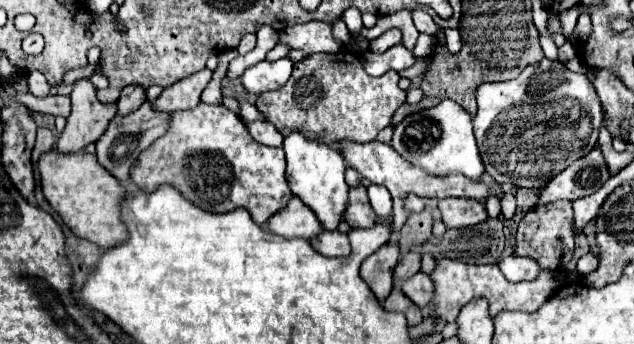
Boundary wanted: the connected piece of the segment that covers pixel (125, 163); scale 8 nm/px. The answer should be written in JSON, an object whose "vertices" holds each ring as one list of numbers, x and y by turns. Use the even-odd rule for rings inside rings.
{"vertices":[[144,102,136,112,126,114,126,116,116,116,104,136,96,142,96,158,98,162,120,182,130,180,130,168,140,156,142,150,146,150,156,138,160,138,168,130,168,116,166,112,156,112,152,110,150,102]]}

